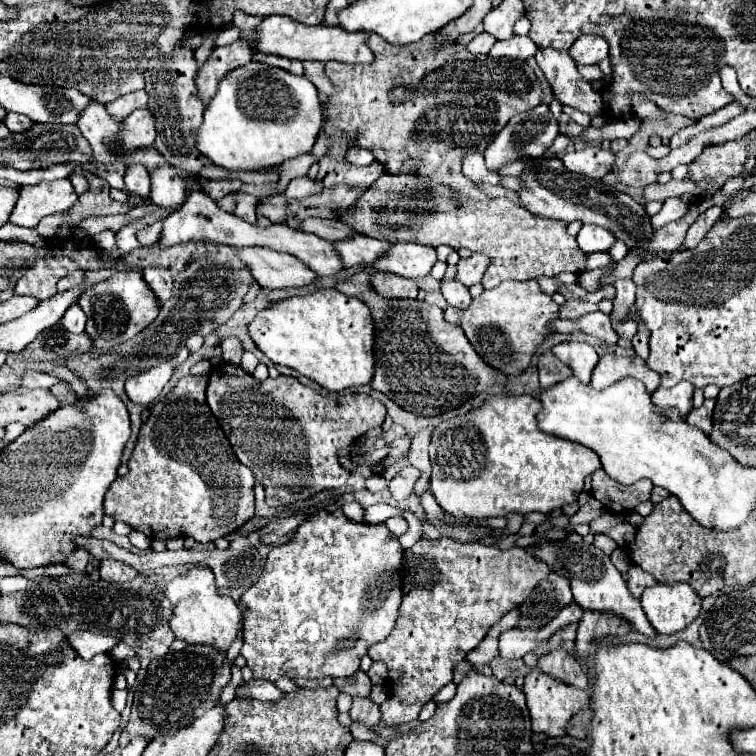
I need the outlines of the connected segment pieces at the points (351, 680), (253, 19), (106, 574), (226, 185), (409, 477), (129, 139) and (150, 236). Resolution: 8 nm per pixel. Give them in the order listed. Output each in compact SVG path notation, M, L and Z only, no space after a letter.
M357 670L357 674L353 674L349 678L333 678L333 684L341 692L347 692L351 696L363 698L363 696L369 696L369 692L371 692L371 678L363 670Z
M237 10L237 14L233 14L233 24L241 28L241 40L251 40L253 28L261 22L259 16L249 16L249 14L241 14L241 10Z
M105 558L105 560L101 560L99 574L107 582L125 582L125 580L135 578L137 570L131 568L129 564L125 564L125 562L119 562L119 560L113 560L113 558Z
M211 180L209 184L205 184L203 192L217 202L227 194L237 192L239 188L241 188L241 180Z
M407 462L407 466L401 472L397 472L397 476L389 482L389 490L391 490L393 498L395 500L407 498L413 492L413 486L419 480L419 476L421 476L421 472Z
M147 108L135 110L127 120L123 120L121 130L117 132L117 142L121 142L119 148L123 148L123 152L129 152L141 146L153 146L155 142L153 114Z
M155 222L153 226L147 226L147 228L139 230L137 240L139 240L141 246L151 246L153 242L157 242L159 234L161 234L161 222Z

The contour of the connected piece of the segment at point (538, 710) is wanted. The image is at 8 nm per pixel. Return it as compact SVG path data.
M533 668L525 676L523 692L527 696L527 708L529 708L529 714L531 714L533 732L545 732L549 736L563 736L569 718L579 708L585 708L589 704L589 692L587 690L577 690L575 686L569 686L569 684L565 684L565 682L553 678L553 676L547 676L545 672L541 672L537 668Z

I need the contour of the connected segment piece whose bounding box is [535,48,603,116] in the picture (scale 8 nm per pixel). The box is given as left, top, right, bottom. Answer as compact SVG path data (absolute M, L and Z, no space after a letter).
M539 48L535 54L535 60L539 68L543 70L545 78L549 80L555 98L561 104L579 108L587 112L589 116L599 116L603 110L601 94L591 88L589 82L585 82L575 62L569 58L567 50L555 50L555 48Z

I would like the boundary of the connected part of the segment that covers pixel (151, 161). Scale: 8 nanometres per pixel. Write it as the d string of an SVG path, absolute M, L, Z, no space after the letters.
M151 148L151 150L135 150L127 160L125 160L125 164L131 164L131 162L139 162L139 164L143 164L143 166L155 166L155 164L161 164L161 162L165 162L165 158L155 150L155 148Z

